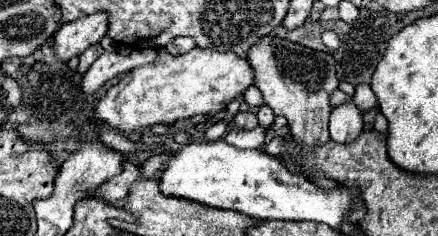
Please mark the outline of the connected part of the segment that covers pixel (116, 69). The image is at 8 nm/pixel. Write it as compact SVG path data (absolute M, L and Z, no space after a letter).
M132 50L128 56L120 56L116 52L104 52L88 68L88 72L82 76L80 90L84 94L94 94L100 86L104 86L114 76L124 74L124 72L130 72L132 68L138 68L138 66L144 66L144 60L138 54L138 50Z

